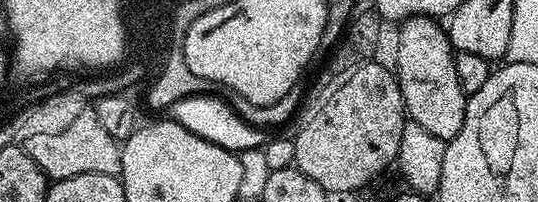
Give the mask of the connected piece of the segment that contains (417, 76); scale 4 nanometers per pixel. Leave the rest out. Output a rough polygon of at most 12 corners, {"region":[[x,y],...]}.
{"region":[[408,18],[396,77],[408,118],[451,142],[467,94],[450,36]]}

